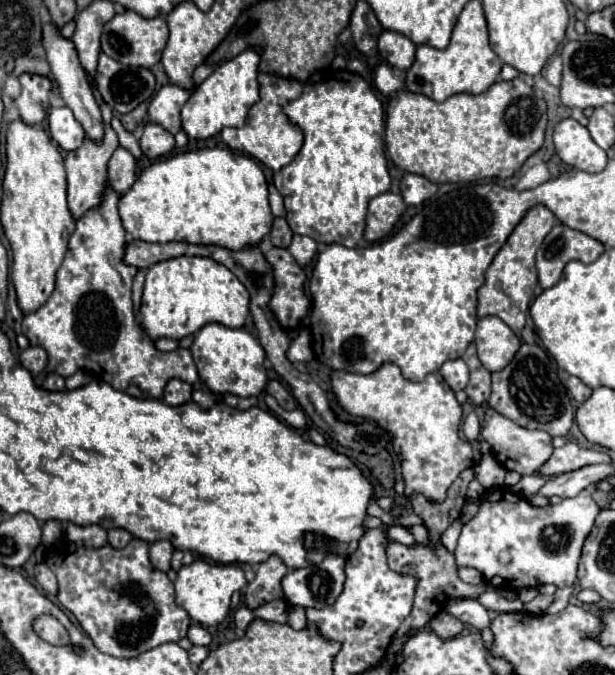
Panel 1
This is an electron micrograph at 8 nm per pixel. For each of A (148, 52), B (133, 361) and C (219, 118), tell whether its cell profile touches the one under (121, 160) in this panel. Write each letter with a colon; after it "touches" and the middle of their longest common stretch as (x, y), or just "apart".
A: apart
B: touches (113, 188)
C: apart

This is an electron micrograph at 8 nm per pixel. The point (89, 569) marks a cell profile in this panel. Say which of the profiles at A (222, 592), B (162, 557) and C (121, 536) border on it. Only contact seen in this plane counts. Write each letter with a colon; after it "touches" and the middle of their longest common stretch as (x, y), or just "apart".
A: touches (179, 605)
B: touches (151, 561)
C: touches (119, 549)

